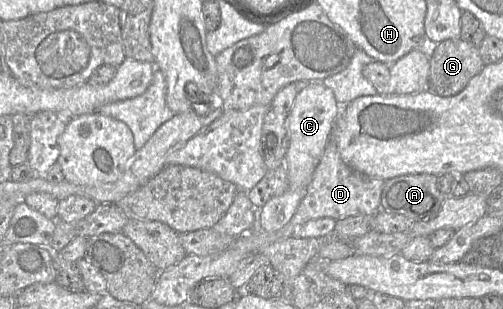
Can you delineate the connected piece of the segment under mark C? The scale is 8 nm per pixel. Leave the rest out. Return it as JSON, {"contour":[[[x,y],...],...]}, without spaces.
{"contour":[[[309,82],[300,87],[285,121],[288,141],[285,165],[289,186],[283,194],[271,198],[262,206],[260,215],[262,230],[269,233],[276,232],[287,225],[295,214],[307,194],[314,170],[331,139],[335,121],[340,113],[340,106],[333,91],[322,82]]]}

